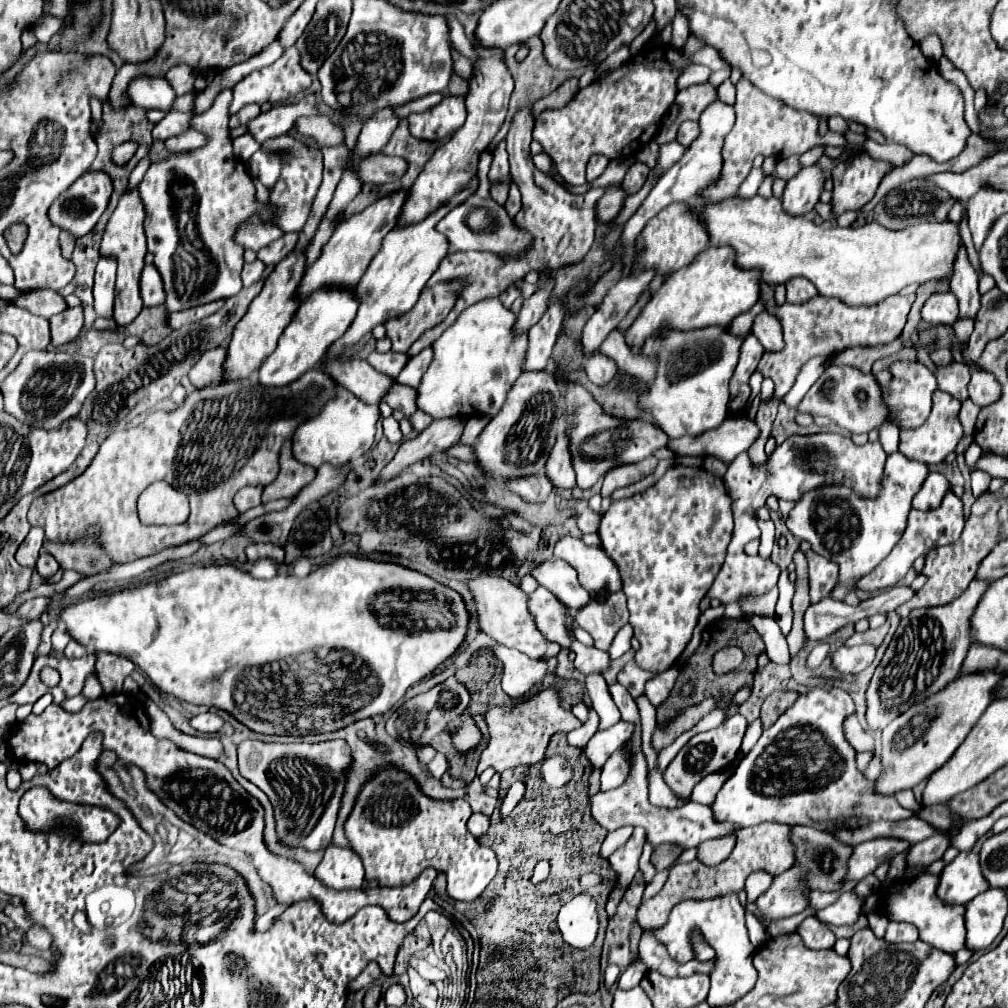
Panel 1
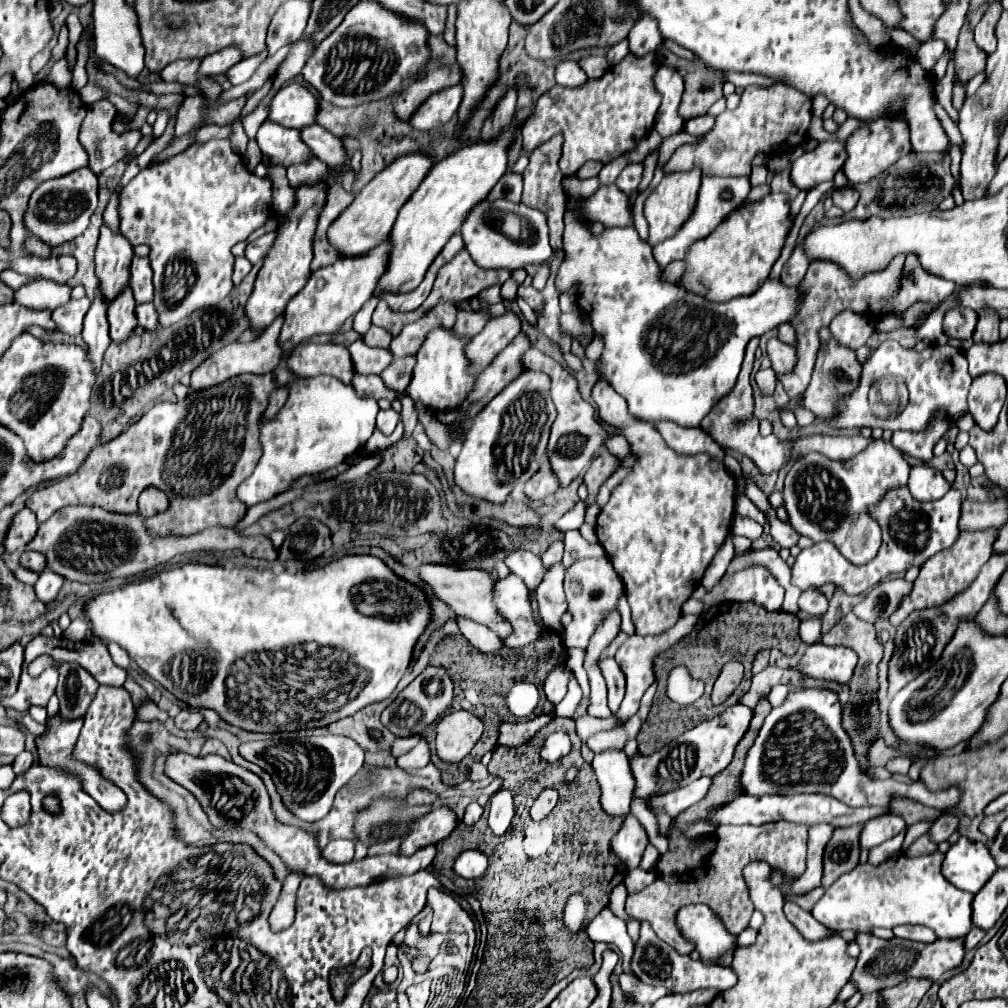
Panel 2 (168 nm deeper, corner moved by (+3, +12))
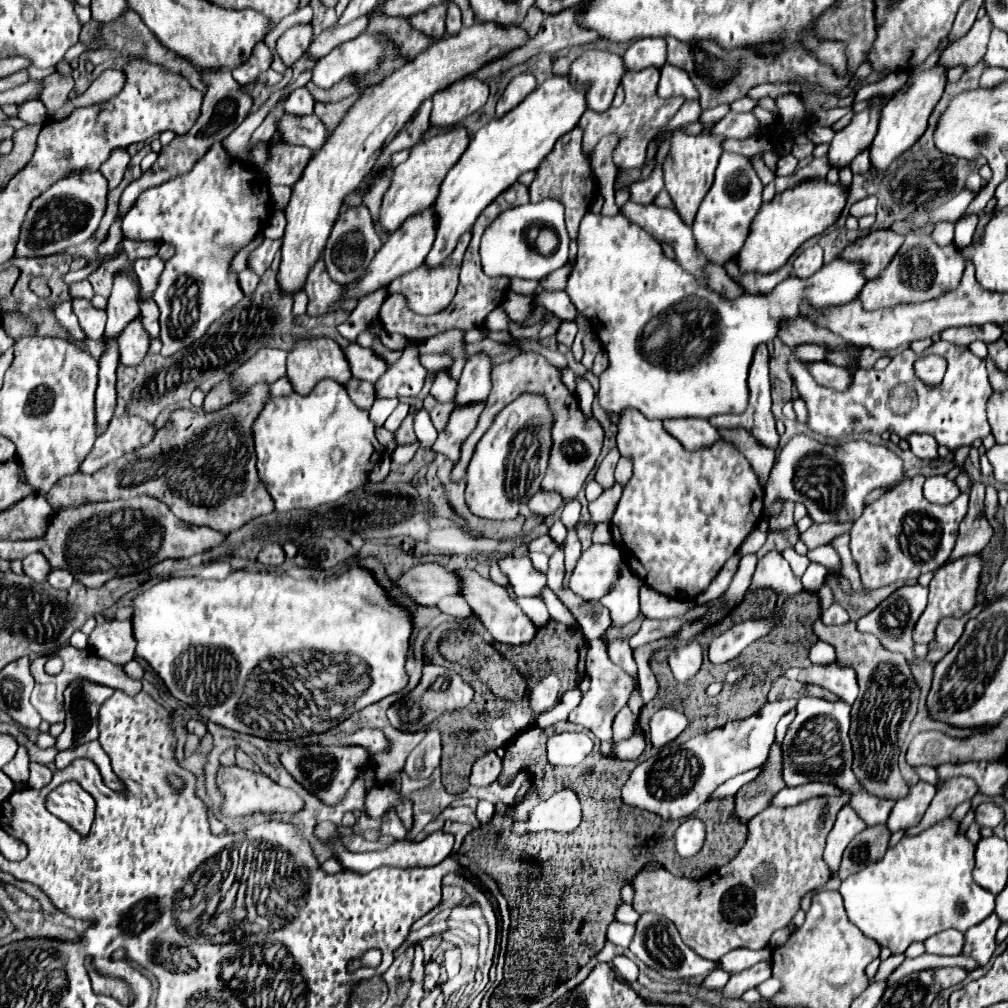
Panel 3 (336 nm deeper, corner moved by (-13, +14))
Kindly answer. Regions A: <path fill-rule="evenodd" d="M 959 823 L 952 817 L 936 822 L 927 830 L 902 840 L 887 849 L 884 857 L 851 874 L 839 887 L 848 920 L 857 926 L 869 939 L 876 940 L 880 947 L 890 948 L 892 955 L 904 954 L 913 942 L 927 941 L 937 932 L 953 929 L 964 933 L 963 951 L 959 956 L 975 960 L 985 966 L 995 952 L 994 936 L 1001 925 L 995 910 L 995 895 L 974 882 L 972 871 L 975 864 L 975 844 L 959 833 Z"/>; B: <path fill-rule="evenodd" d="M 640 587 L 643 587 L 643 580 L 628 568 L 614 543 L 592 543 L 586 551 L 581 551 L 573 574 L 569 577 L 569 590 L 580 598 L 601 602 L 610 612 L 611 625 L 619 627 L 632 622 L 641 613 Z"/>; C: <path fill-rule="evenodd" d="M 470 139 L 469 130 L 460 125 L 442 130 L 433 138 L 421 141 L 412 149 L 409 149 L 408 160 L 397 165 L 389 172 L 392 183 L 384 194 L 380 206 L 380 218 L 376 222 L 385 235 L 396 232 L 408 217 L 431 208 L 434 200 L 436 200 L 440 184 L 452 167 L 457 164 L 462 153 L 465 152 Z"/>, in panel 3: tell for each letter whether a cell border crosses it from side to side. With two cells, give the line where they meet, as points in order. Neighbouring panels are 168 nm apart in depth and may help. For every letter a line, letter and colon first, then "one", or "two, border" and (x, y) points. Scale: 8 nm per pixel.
A: two, border (993, 913), (972, 925), (965, 933)
B: two, border (625, 563), (620, 567), (619, 577), (615, 585), (599, 601)
C: one

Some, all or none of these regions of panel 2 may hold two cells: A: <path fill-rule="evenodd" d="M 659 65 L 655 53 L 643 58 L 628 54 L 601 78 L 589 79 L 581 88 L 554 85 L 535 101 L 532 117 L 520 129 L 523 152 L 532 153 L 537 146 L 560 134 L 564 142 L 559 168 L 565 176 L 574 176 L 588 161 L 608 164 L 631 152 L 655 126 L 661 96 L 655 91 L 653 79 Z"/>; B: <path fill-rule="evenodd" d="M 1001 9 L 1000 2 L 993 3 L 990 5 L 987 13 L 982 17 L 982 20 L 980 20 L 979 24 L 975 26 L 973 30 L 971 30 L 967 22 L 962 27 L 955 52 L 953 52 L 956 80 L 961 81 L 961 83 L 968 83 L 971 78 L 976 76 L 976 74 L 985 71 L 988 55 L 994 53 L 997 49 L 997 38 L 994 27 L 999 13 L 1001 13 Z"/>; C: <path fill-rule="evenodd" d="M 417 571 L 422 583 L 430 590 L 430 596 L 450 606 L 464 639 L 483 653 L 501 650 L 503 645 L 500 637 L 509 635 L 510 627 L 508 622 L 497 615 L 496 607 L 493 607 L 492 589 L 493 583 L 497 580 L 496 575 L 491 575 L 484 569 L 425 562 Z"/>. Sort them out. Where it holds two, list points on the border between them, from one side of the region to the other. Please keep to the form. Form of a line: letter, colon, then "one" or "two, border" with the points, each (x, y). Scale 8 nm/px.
A: one
B: two, border (972, 30), (973, 40), (987, 55)
C: two, border (454, 614), (463, 614), (479, 623), (487, 625), (499, 637)

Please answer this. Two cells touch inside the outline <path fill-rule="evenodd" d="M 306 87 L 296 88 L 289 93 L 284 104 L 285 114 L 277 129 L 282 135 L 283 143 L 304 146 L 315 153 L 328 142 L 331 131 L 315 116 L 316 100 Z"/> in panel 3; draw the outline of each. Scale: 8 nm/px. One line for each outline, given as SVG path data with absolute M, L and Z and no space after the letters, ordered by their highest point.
M307 86L302 88L296 88L292 93L289 93L288 99L284 104L284 111L287 114L293 114L293 116L308 116L315 114L314 108L316 100L314 100L312 94L308 91Z
M285 113L277 125L286 144L304 146L318 152L328 142L331 131L324 122L315 116L293 116Z

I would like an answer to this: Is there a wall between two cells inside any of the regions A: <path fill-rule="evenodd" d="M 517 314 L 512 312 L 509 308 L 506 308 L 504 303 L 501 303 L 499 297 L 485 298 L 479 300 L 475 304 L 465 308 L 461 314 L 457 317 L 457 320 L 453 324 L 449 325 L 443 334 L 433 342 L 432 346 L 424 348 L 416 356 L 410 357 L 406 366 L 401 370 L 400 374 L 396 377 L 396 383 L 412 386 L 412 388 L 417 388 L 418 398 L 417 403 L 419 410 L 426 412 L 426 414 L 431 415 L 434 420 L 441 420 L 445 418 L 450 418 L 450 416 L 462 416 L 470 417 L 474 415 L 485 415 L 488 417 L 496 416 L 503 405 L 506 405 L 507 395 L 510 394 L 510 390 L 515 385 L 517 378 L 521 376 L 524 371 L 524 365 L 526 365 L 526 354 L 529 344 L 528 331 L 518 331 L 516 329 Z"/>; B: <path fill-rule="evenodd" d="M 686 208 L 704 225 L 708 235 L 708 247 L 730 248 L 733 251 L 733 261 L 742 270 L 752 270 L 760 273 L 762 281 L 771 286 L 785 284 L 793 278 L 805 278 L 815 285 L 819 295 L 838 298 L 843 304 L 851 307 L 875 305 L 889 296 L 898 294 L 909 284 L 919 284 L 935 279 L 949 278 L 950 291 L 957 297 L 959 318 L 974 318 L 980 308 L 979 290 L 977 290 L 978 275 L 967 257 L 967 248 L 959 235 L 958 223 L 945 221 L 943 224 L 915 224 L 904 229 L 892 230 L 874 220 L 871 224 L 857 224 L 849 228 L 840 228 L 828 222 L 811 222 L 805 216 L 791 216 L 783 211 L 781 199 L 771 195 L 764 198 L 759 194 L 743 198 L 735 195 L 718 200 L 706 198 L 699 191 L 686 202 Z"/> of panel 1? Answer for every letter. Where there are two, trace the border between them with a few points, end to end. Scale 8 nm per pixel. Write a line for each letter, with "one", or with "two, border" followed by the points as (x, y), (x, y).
A: two, border (432, 346), (433, 355), (417, 388)
B: two, border (962, 243), (956, 250), (949, 277)

